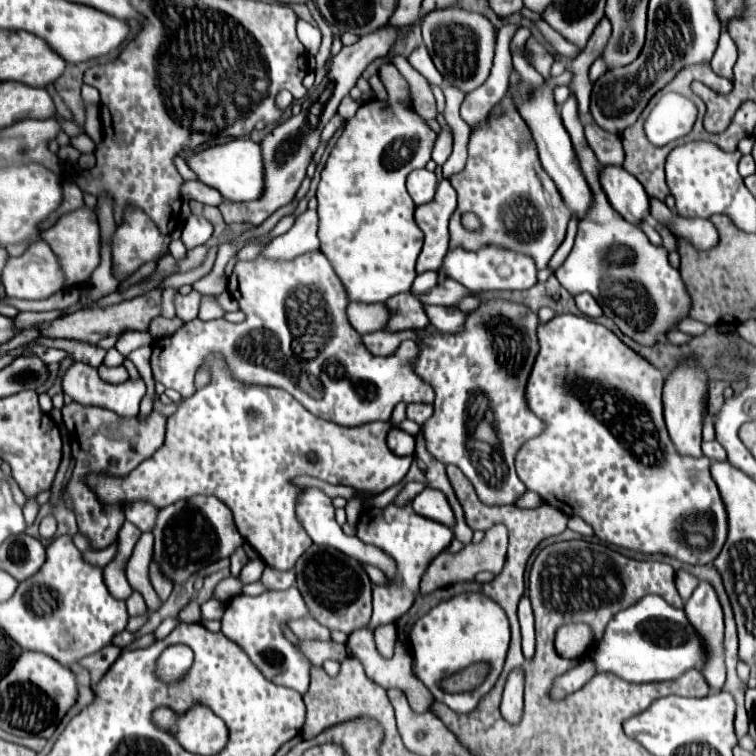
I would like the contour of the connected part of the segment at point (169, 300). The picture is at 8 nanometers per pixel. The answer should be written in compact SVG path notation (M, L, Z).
M167 287L163 291L163 317L175 315L175 295L177 295L177 289L173 287Z

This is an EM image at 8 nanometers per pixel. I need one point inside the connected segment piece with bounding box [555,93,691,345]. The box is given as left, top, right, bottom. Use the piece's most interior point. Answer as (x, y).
(644, 295)

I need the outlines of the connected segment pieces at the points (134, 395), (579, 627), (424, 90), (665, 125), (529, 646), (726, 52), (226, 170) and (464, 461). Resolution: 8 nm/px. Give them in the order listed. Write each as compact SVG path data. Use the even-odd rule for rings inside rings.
M73 363L65 371L61 385L63 385L65 395L69 395L75 403L105 407L105 409L115 411L121 417L137 417L137 413L139 413L139 399L145 395L145 385L141 385L141 379L129 379L129 381L113 385L113 383L103 381L99 377L97 369L87 365L87 363Z
M573 623L573 625L563 625L557 631L555 647L557 647L557 653L561 657L577 659L577 657L581 657L587 651L591 641L593 641L591 627L585 625L585 623L577 623L577 625Z
M391 55L389 61L401 71L401 75L407 79L409 87L413 89L413 107L423 119L435 119L437 117L437 107L435 107L435 97L431 93L431 87L423 75L419 75L405 57L401 55Z
M677 93L663 95L647 117L647 137L655 145L667 145L673 139L687 135L695 123L695 117L697 109L689 99Z
M523 599L523 623L521 623L521 637L523 637L523 655L527 659L535 653L535 627L533 627L533 611L529 599Z
M721 33L719 47L713 55L713 71L725 79L733 79L733 65L737 61L737 47L729 33Z
M233 139L229 143L207 147L199 153L187 157L187 165L197 175L197 179L213 189L217 189L229 201L253 201L261 195L263 175L261 175L261 149L249 139Z
M495 299L495 301L483 301L475 313L469 313L465 331L459 335L445 335L445 333L431 335L427 331L419 331L423 345L419 345L415 373L427 383L431 383L435 391L435 413L423 425L427 449L441 463L457 465L465 473L465 477L473 483L479 499L485 505L509 505L515 503L517 497L527 491L527 487L515 473L515 465L513 465L515 455L525 441L533 439L535 433L541 433L545 429L545 423L539 417L535 417L525 403L525 383L529 379L529 371L539 351L537 325L539 325L537 315L527 307L521 307L521 303ZM479 415L493 415L499 447L487 447L485 443L479 443L477 439Z

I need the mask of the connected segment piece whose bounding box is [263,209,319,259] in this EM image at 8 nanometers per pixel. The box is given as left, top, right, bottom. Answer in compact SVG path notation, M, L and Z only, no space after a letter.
M307 209L295 219L295 225L285 233L275 237L263 251L269 259L295 259L305 251L319 249L319 218L316 210Z

